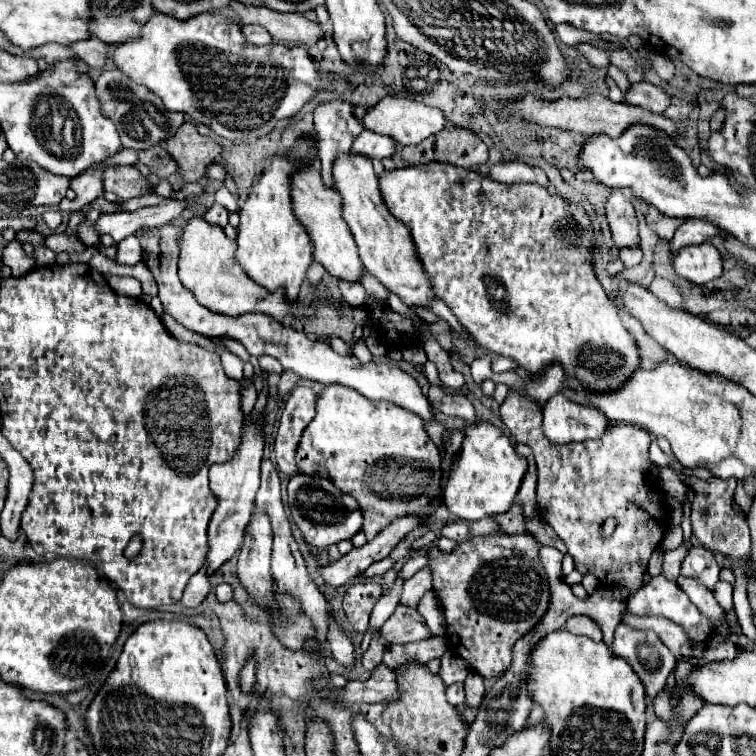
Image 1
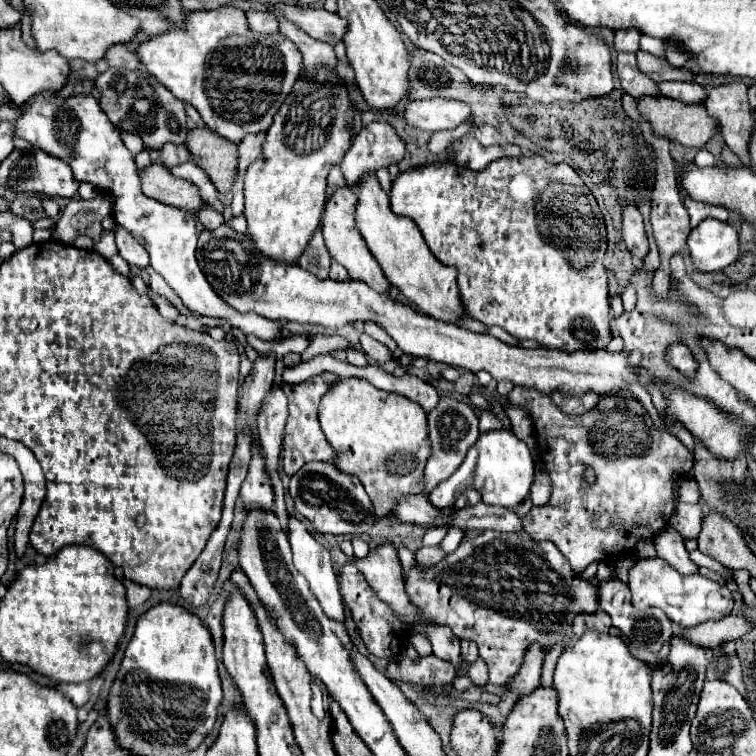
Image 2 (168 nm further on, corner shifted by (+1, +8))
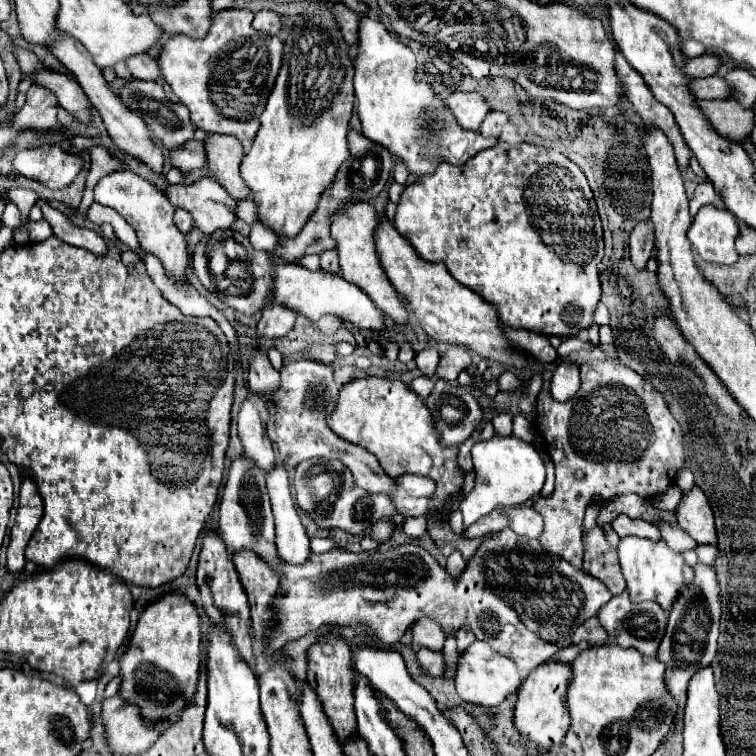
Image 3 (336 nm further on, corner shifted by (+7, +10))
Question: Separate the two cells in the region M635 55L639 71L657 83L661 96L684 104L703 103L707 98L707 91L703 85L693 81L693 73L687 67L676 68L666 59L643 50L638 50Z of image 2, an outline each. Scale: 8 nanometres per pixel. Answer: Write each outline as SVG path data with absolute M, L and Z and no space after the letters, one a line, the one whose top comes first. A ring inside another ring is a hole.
M638 50L636 53L636 61L639 71L654 82L662 81L693 81L693 73L687 67L676 68L666 59L657 58L649 54L649 52Z
M662 81L657 83L657 88L661 96L684 104L703 103L707 98L707 91L696 81Z

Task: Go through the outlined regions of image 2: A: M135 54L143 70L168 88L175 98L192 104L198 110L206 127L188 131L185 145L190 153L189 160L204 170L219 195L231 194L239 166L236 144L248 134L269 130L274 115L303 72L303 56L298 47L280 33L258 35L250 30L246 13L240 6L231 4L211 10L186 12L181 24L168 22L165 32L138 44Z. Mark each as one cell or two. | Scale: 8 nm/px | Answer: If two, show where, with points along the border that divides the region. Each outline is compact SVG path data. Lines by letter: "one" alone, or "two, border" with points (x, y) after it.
A: two, border (206, 127), (221, 135), (236, 143)

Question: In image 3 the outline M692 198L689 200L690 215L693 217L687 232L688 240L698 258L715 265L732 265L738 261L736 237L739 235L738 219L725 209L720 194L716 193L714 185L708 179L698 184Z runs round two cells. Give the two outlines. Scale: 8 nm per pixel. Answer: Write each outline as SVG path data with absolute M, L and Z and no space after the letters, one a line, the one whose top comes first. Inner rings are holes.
M708 179L699 183L695 190L692 198L689 200L690 215L692 217L698 213L698 209L700 209L701 206L713 205L716 206L717 209L724 206L720 194L716 193L714 185L712 185L712 182L709 182Z
M705 205L693 216L687 236L698 258L715 265L732 265L739 257L734 245L738 231L738 219L730 210Z

